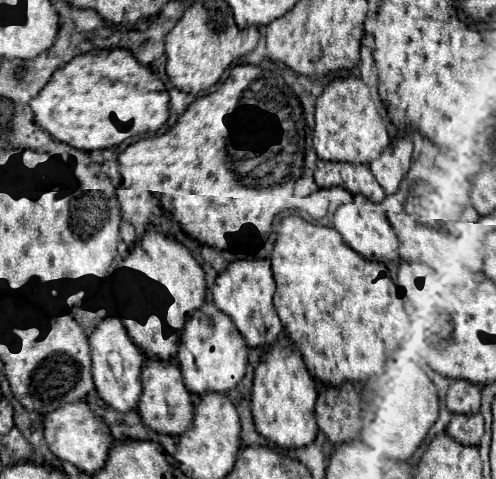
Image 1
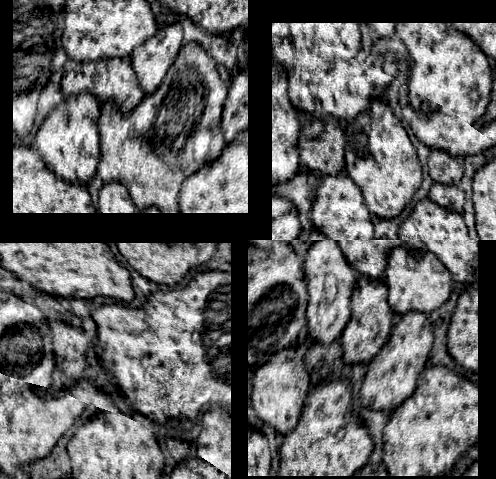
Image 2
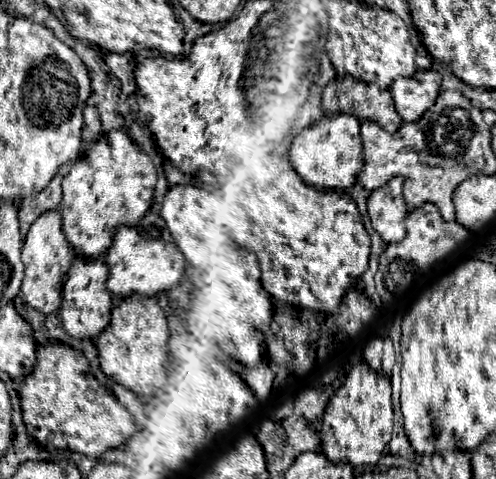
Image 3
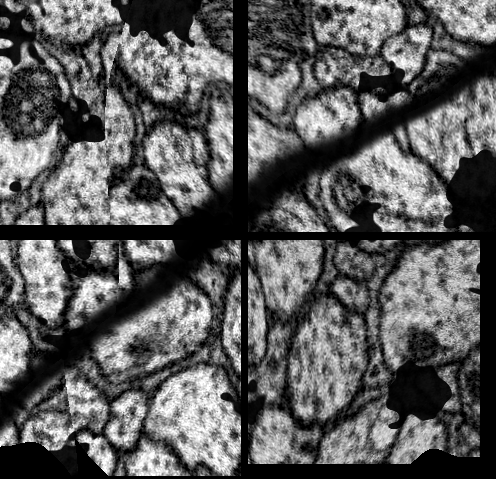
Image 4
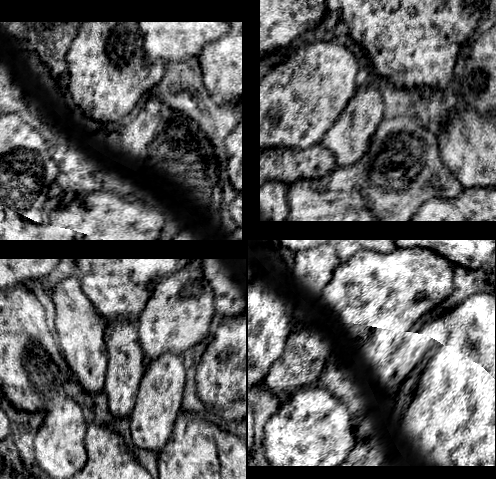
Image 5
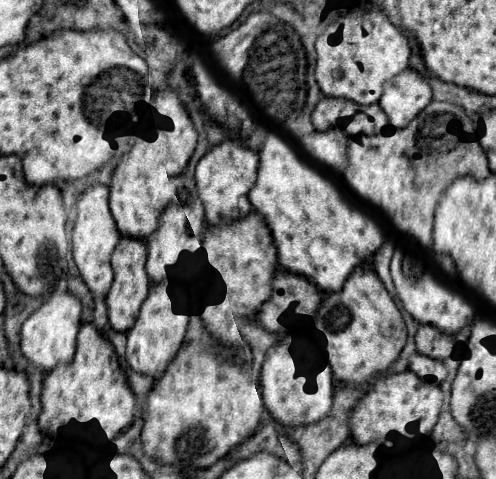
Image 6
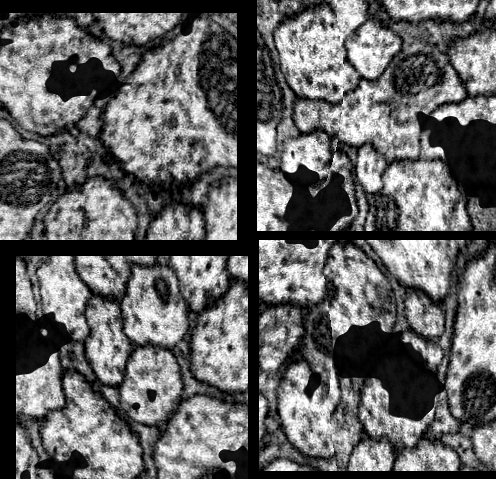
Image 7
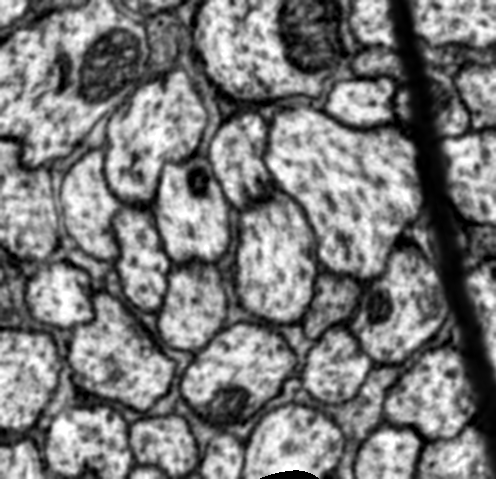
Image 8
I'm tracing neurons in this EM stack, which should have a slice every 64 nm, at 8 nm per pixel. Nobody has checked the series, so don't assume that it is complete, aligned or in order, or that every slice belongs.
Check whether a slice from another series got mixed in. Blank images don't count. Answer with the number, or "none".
none

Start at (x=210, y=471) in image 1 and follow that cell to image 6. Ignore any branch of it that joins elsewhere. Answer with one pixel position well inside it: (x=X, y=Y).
(x=153, y=340)

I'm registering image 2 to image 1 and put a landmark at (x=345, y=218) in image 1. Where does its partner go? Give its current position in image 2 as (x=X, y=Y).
(x=51, y=133)

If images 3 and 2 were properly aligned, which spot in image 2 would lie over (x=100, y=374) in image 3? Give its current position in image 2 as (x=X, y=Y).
(x=357, y=402)

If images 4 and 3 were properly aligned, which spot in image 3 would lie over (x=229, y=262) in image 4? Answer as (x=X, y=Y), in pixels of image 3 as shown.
(x=289, y=363)

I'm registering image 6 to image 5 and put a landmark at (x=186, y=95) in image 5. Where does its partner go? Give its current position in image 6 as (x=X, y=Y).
(x=285, y=6)

